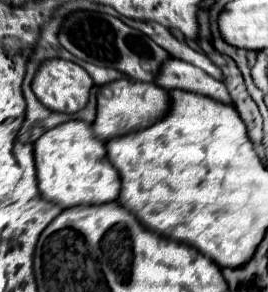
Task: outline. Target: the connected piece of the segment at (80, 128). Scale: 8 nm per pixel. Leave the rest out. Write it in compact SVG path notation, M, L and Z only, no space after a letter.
M67 121L45 133L35 143L35 167L41 197L61 205L63 209L119 199L119 173L117 169L113 169L105 145L101 145L101 141L93 135L93 127L89 123Z

